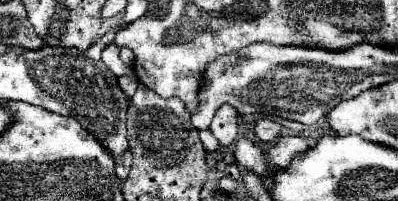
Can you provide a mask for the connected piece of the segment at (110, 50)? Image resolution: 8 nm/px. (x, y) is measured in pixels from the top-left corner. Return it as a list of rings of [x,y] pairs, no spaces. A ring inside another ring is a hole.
[[[110,45],[110,47],[106,47],[104,51],[102,51],[102,61],[116,73],[116,71],[124,71],[126,69],[126,73],[130,71],[122,61],[120,61],[120,57],[118,57],[118,47],[116,45]]]

